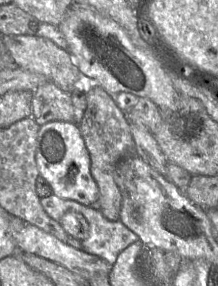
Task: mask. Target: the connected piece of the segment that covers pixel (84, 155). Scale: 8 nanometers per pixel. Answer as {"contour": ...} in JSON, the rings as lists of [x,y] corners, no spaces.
{"contour":[[[49,122],[41,126],[36,140],[35,161],[38,177],[51,187],[53,195],[87,207],[97,203],[98,187],[91,176],[90,156],[77,124]]]}

